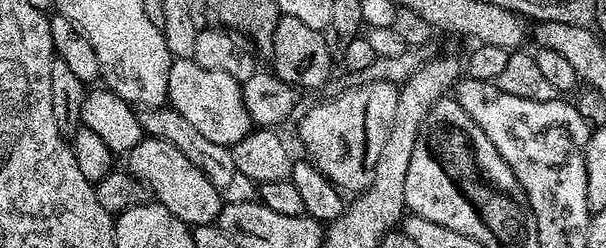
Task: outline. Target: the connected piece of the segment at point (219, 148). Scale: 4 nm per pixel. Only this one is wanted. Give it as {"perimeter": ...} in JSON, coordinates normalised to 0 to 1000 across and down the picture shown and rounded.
{"perimeter":[[[282,427],[233,440],[228,452],[228,488],[239,544],[277,569],[281,585],[290,593],[290,605],[295,605],[297,621],[304,625],[304,637],[310,637],[310,653],[317,653],[317,669],[328,677],[343,718],[343,734],[356,750],[366,810],[381,823],[421,802],[422,746],[419,730],[403,718],[396,685],[389,685],[378,593],[371,581],[343,573],[343,556],[337,556],[337,540],[330,540],[330,524],[317,508],[317,492],[305,488],[304,472]]]}

